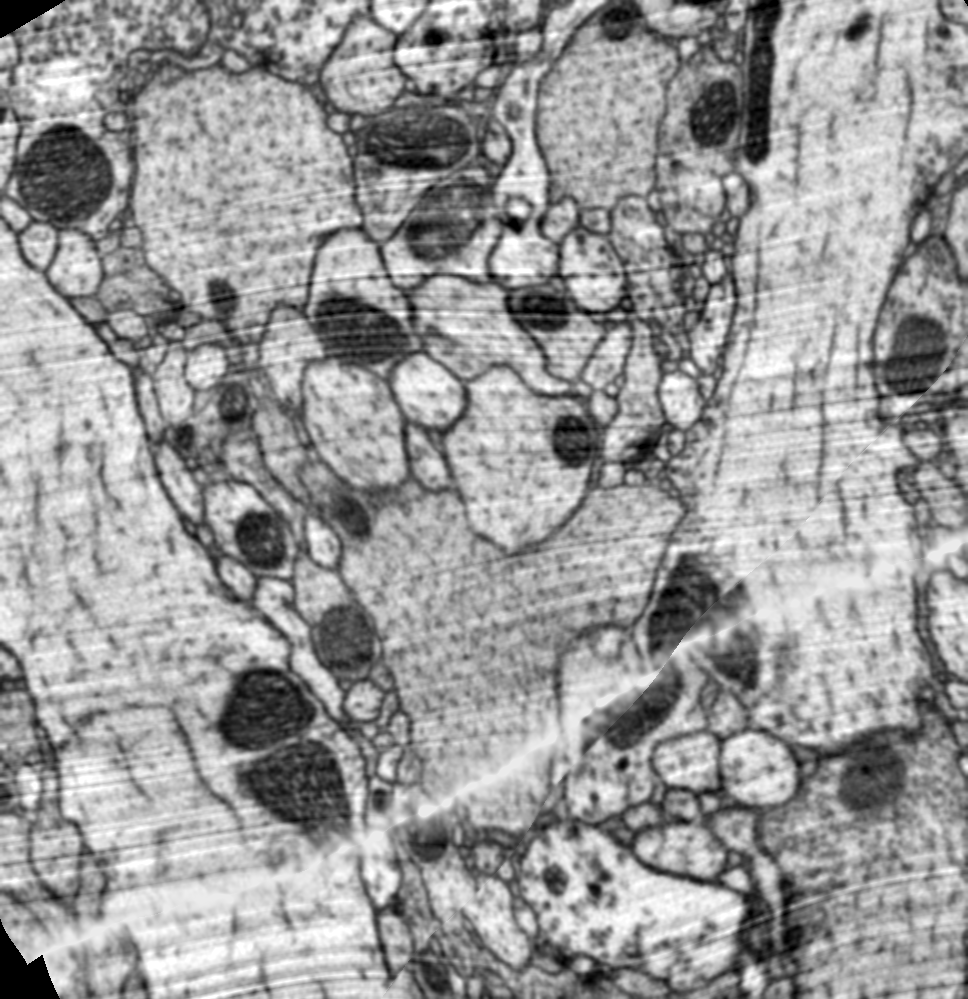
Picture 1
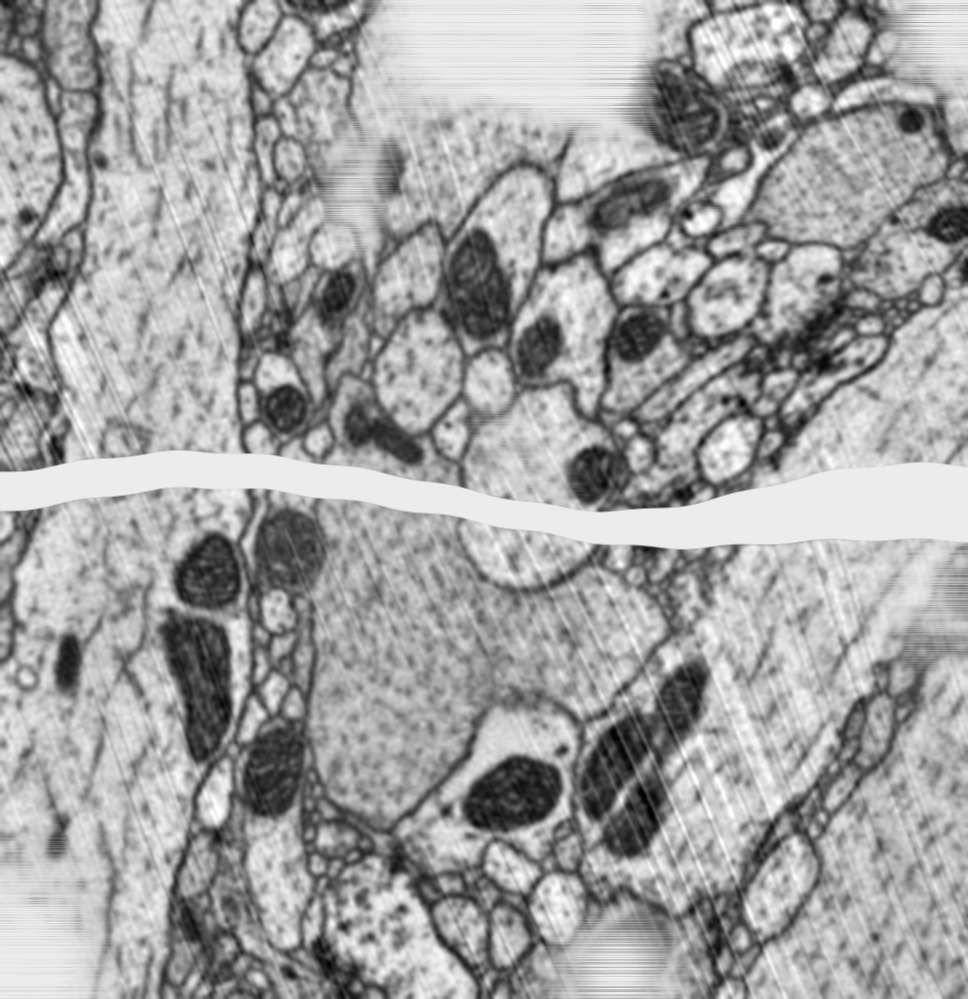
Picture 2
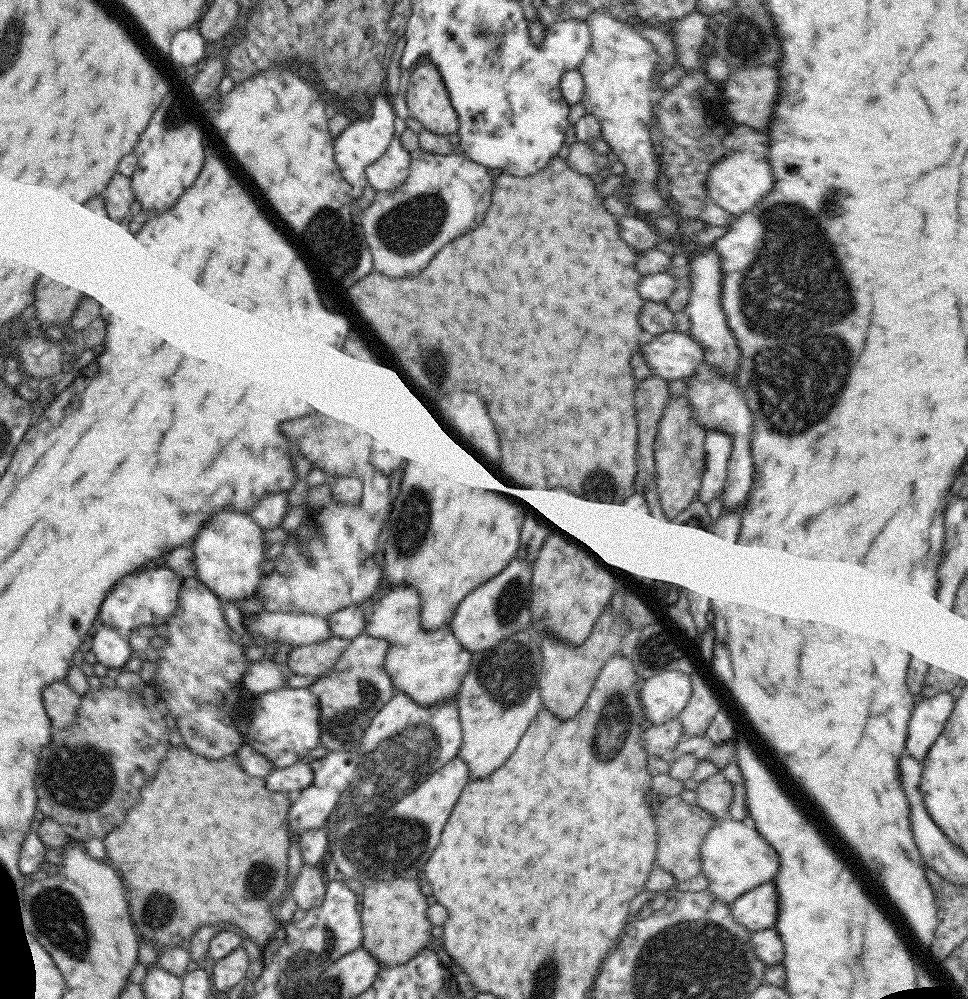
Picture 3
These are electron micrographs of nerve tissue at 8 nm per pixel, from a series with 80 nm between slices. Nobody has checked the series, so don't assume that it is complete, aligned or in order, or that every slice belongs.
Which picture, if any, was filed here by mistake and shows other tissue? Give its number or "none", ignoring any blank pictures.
none

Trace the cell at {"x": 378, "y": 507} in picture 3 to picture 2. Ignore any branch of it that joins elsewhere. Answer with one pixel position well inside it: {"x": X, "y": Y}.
{"x": 726, "y": 396}

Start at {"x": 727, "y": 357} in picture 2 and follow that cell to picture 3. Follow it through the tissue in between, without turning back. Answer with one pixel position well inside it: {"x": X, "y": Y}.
{"x": 313, "y": 660}

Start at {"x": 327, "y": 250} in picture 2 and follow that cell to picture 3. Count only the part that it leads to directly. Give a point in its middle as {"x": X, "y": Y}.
{"x": 662, "y": 697}

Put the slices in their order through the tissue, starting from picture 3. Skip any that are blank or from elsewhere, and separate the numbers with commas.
3, 1, 2

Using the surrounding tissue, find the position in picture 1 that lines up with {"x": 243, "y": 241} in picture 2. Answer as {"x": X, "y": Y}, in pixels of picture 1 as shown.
{"x": 125, "y": 409}

